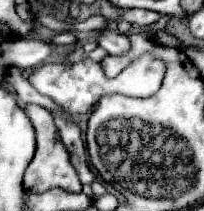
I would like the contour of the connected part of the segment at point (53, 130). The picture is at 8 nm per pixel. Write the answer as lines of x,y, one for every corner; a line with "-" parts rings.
36,104
26,106
26,114
28,114
28,118
32,120
32,124
36,128
38,148
36,148
36,154
34,154
32,162
26,168
24,188
28,192
46,192
46,190
58,186
58,188
68,190
68,192
82,192
82,184
80,184
78,174
76,174
76,170
74,170
72,162
70,162
70,154
68,154
66,146
62,146
62,140
58,138
58,128
54,126
52,114
46,108
36,106

